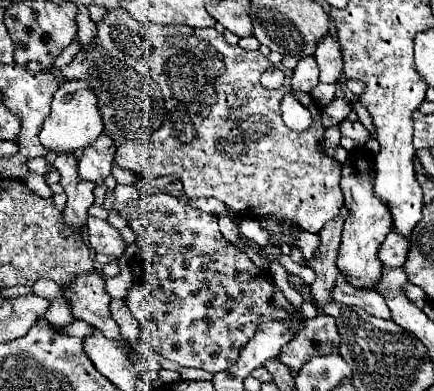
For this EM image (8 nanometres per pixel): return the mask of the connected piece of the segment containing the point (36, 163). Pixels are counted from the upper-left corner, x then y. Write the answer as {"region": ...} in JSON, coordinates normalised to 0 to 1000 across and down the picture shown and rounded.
{"region":[[[81,404],[81,409],[71,409],[62,425],[67,425],[67,435],[71,435],[71,440],[94,445],[99,455],[104,455],[113,440],[122,440],[122,435],[127,435],[122,414],[118,414],[118,409],[108,409],[108,404]]]}

